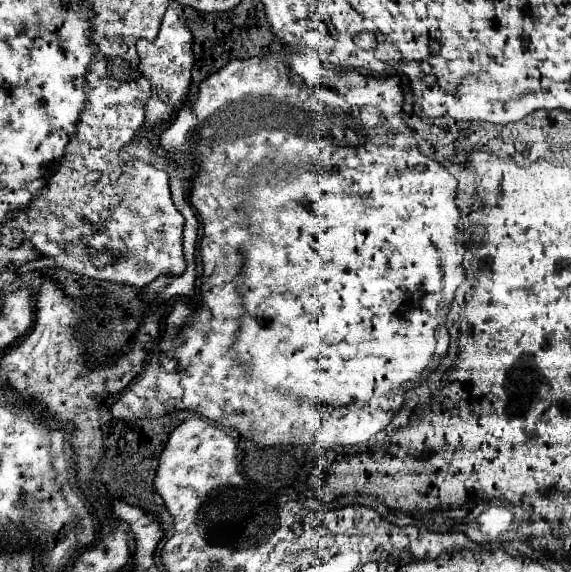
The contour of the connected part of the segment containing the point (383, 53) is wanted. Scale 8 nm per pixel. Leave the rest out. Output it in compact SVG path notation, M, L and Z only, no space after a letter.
M384 42L384 44L376 46L376 48L378 48L378 50L374 50L376 58L380 58L384 62L396 62L396 60L400 60L400 52L398 52L398 48L392 42Z

